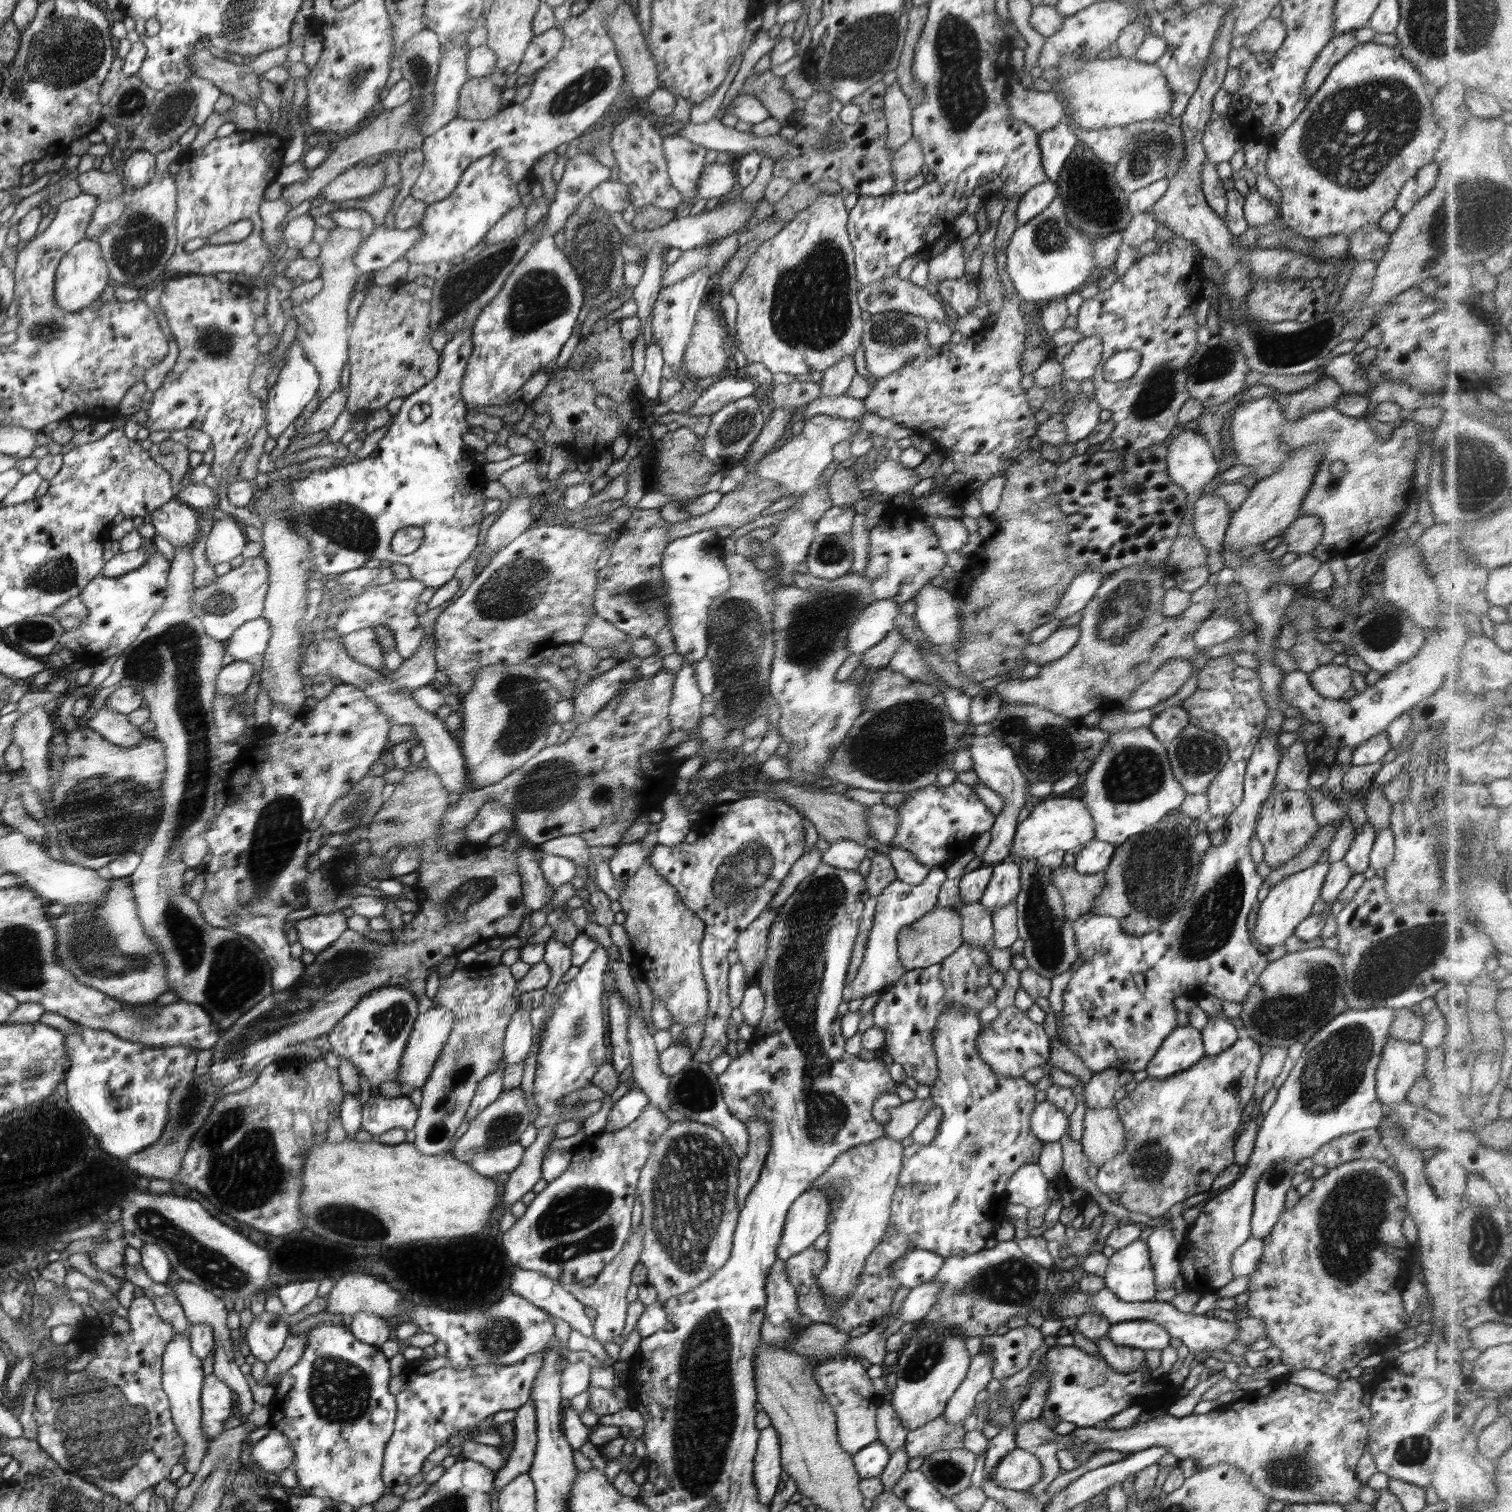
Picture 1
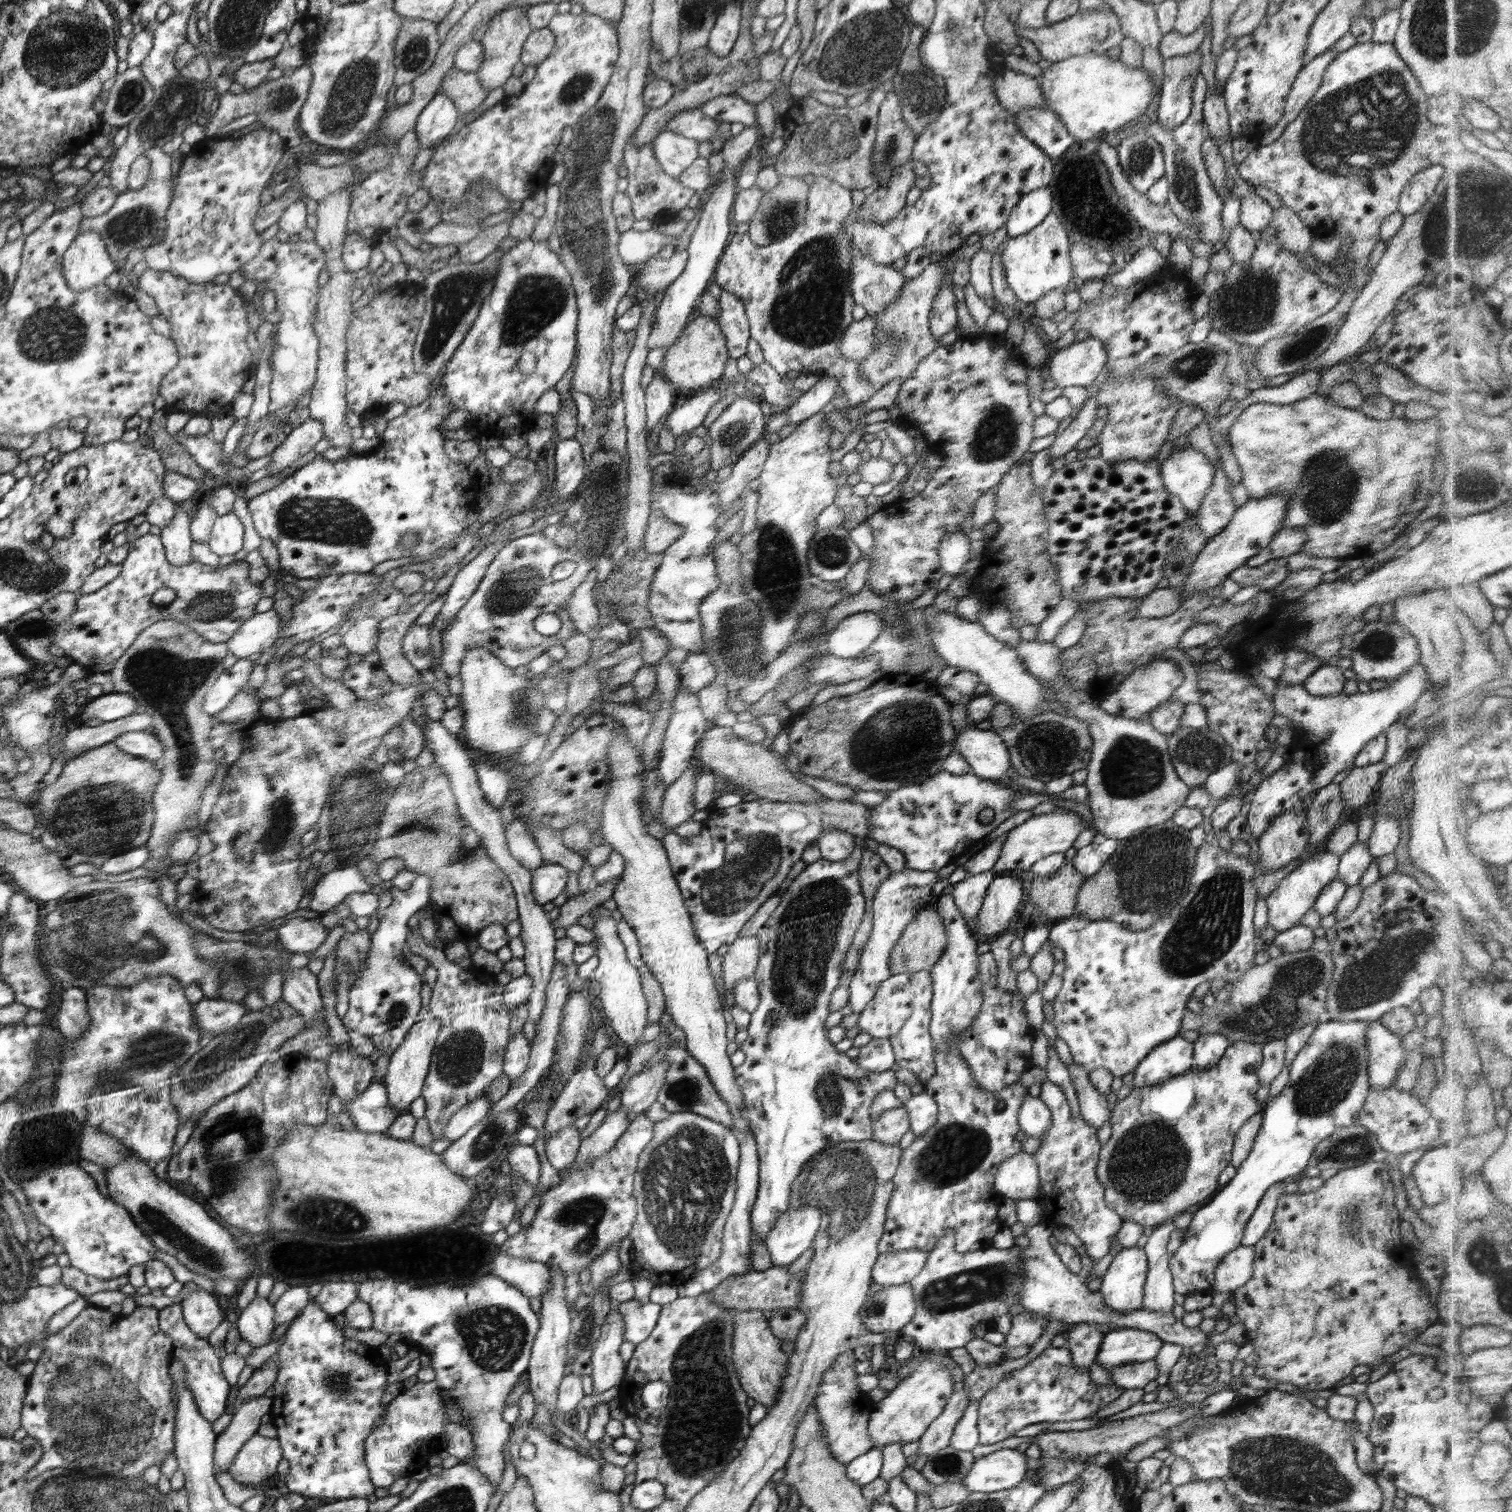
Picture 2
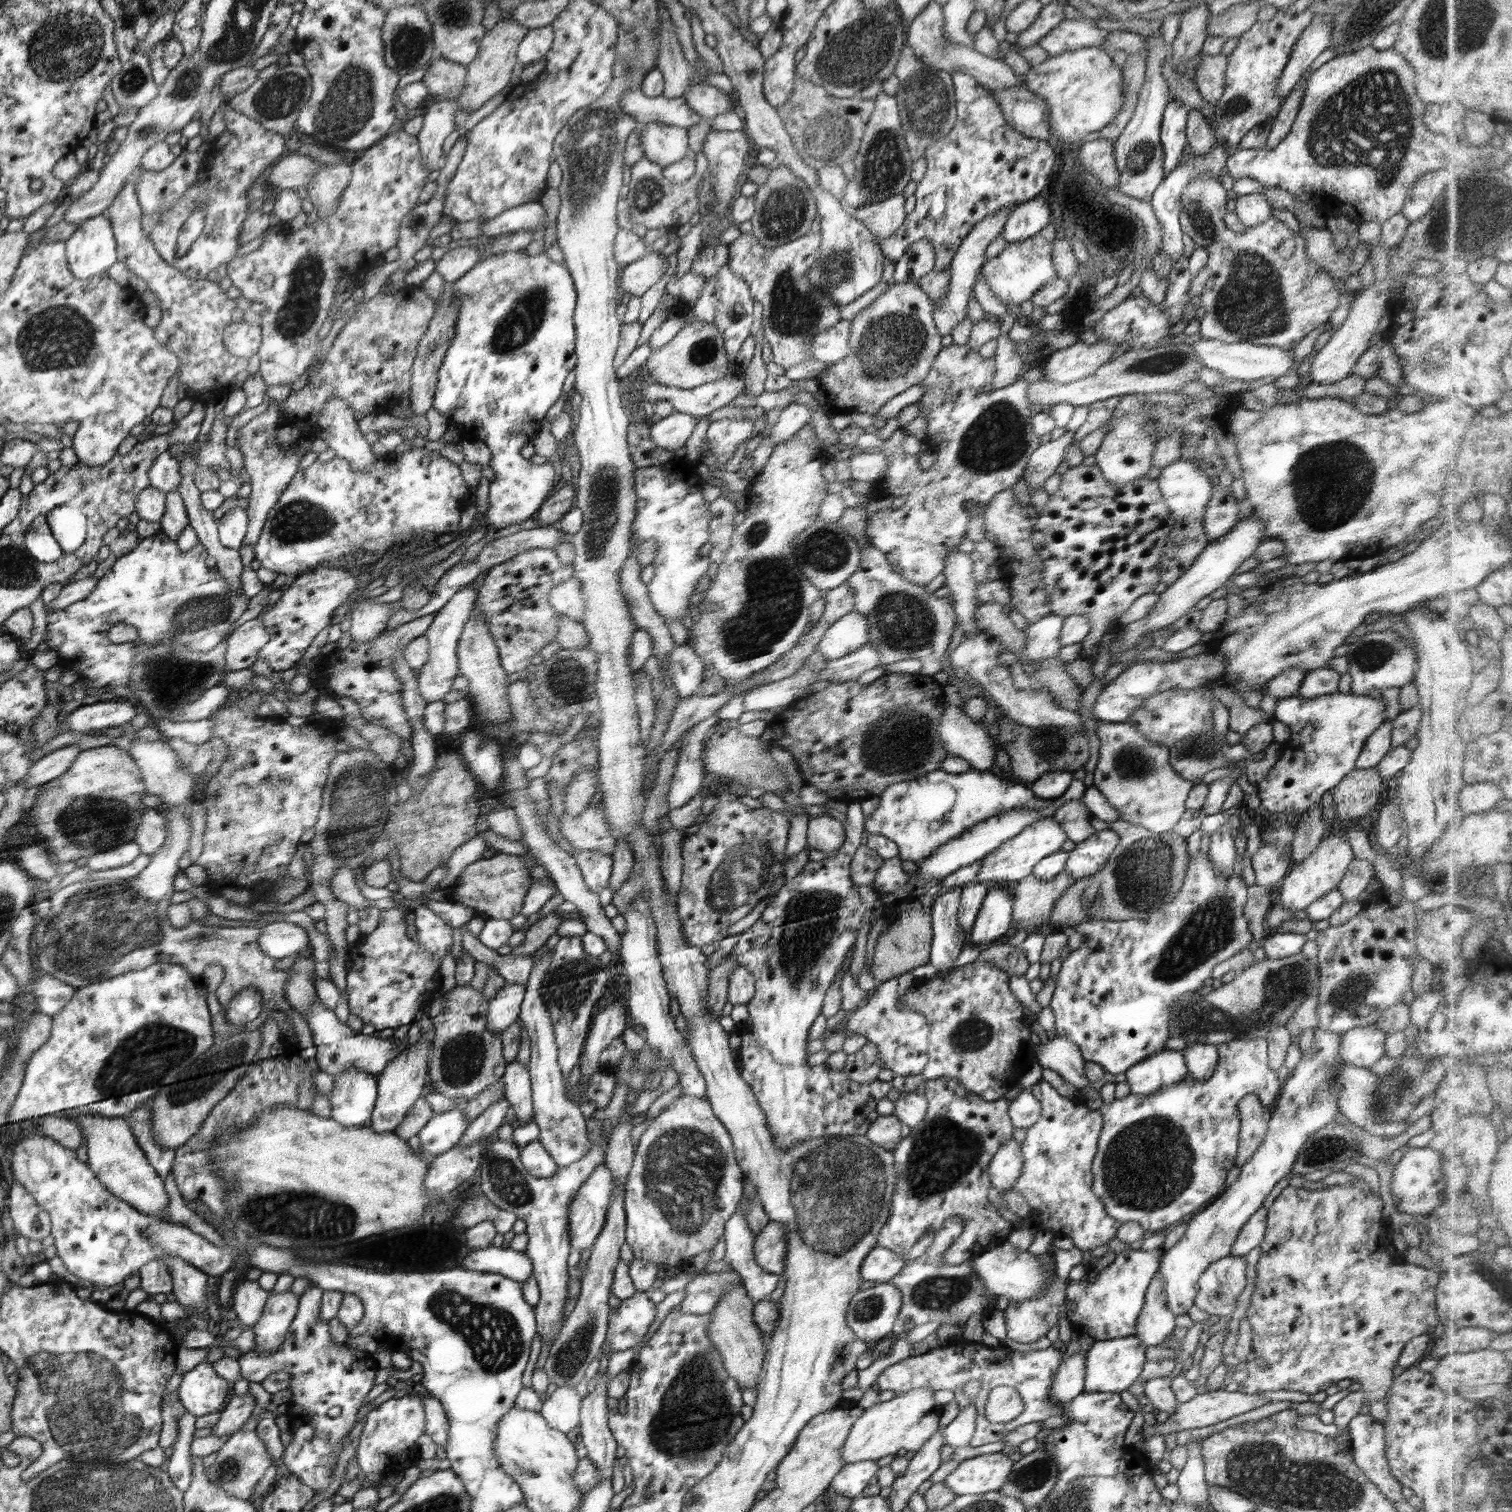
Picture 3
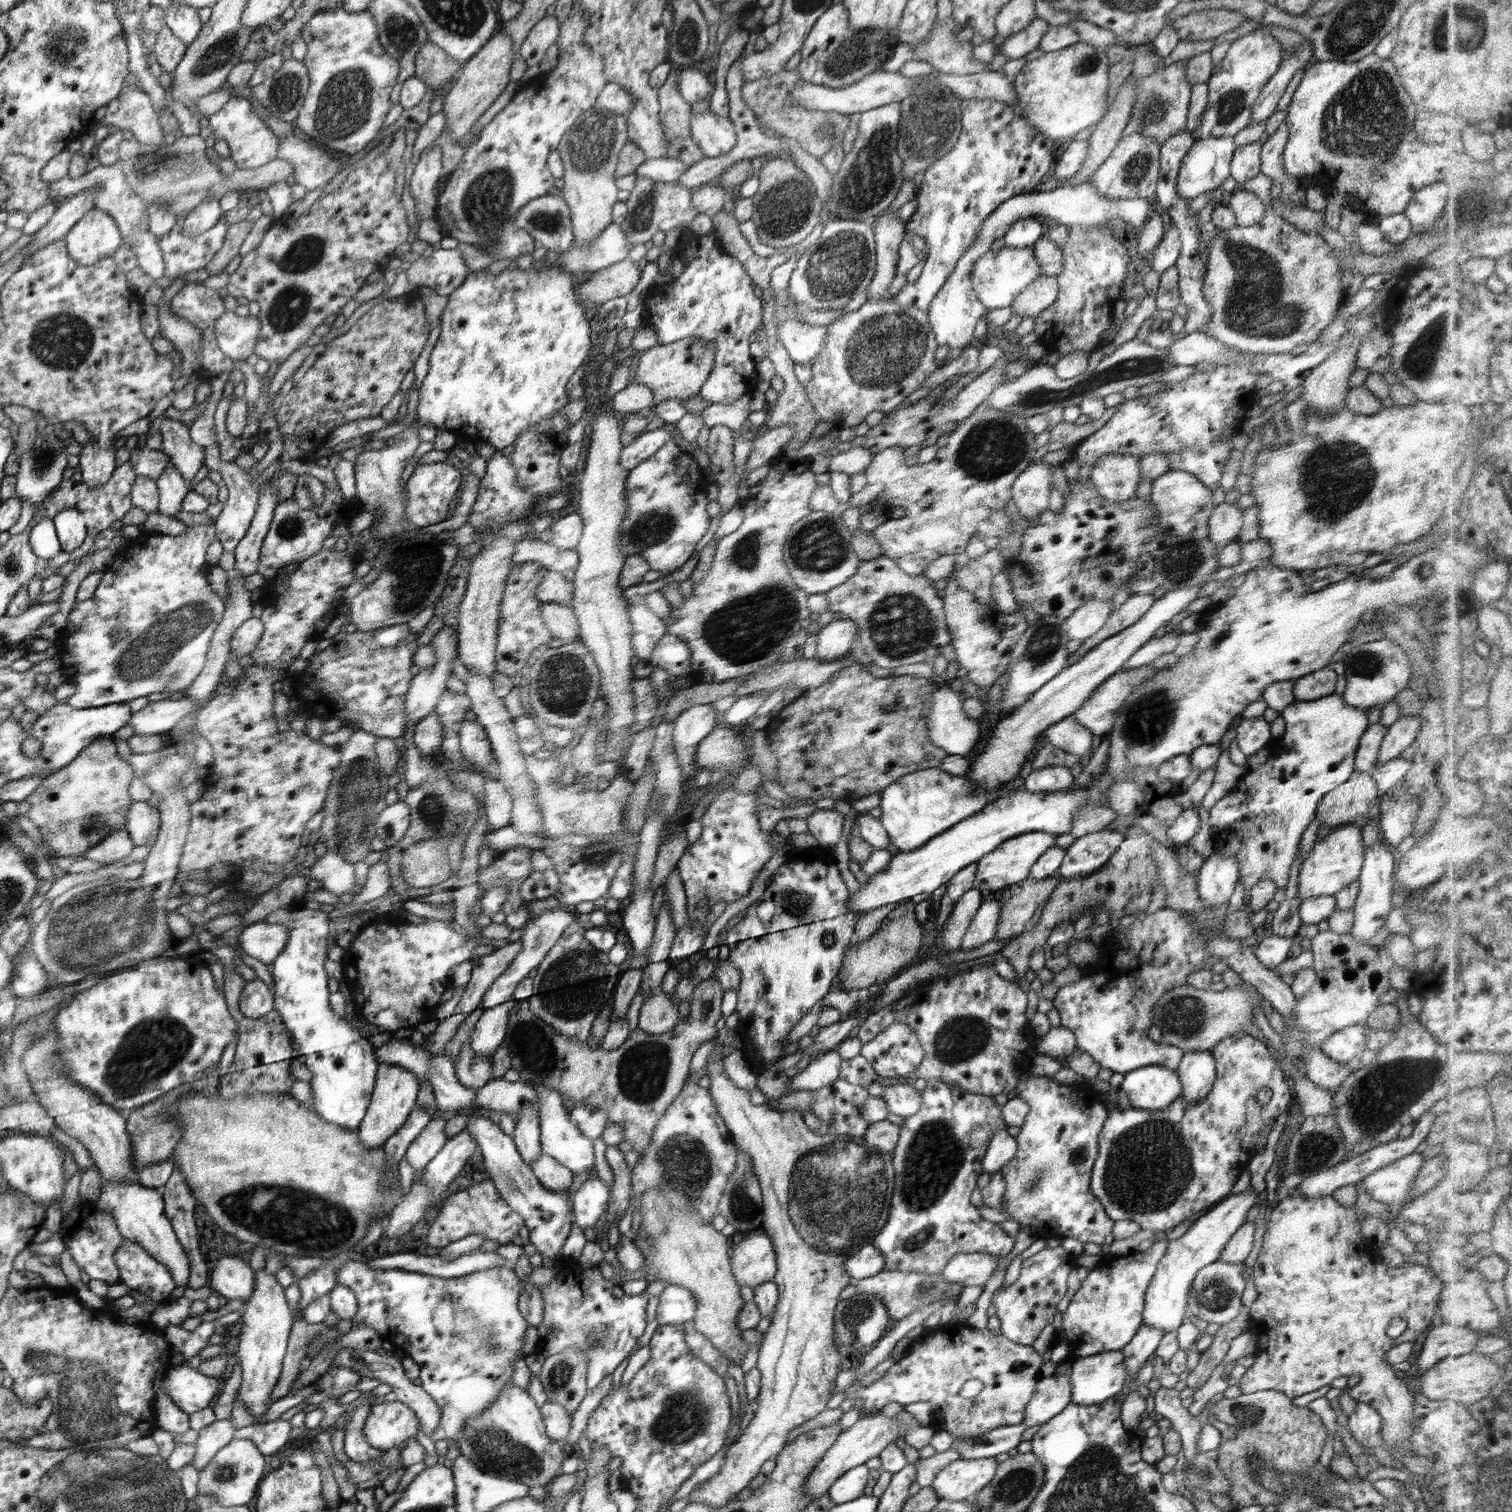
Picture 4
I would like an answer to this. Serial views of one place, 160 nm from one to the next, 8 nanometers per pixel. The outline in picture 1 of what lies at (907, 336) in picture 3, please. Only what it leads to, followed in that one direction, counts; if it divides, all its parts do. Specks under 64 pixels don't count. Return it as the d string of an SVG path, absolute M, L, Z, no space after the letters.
M955 237L946 249L935 257L927 257L929 281L937 285L948 279L957 279L965 274L966 254L962 247L963 239Z

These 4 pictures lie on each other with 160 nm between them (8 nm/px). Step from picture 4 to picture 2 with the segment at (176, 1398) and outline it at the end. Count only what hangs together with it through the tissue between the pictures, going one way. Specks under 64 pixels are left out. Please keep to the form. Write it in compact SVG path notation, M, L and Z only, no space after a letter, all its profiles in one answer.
M172 1304L172 1306L160 1310L159 1315L163 1331L172 1337L176 1356L183 1362L187 1370L187 1387L191 1389L199 1411L208 1420L216 1422L222 1414L226 1413L226 1400L230 1394L230 1384L223 1375L222 1359L214 1347L208 1343L208 1339L200 1338L191 1331L187 1321L184 1320L180 1304Z

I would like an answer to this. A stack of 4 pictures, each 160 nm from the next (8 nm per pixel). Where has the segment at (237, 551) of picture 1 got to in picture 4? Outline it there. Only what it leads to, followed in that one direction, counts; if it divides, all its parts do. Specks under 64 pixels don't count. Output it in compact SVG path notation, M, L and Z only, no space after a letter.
M218 445L205 448L206 456L204 464L209 470L215 470L222 474L223 484L229 490L228 499L224 503L220 515L214 519L218 539L226 552L234 552L239 544L247 535L248 528L251 527L252 519L255 518L255 512L259 506L259 486L254 482L251 476L241 467L233 462L226 462L221 459Z

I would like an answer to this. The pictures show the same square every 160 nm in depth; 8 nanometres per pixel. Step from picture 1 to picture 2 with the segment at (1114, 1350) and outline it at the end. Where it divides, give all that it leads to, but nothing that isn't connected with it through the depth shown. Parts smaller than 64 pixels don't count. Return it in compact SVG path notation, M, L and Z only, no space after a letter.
M1152 1359L1146 1362L1135 1362L1112 1367L1110 1376L1116 1385L1124 1389L1133 1389L1144 1388L1148 1382L1156 1380L1158 1372L1157 1362Z

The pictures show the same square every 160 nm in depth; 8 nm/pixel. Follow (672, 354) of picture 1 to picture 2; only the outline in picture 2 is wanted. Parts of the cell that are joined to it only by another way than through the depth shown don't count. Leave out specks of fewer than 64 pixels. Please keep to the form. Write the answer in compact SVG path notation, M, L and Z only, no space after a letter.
M758 125L745 127L743 132L724 142L724 146L720 150L726 163L724 171L722 171L722 176L716 177L715 186L709 190L709 195L705 197L699 208L702 215L690 238L688 248L686 248L689 259L684 272L663 291L663 297L653 316L651 333L648 338L649 350L655 348L670 349L676 345L676 341L680 339L685 326L696 315L696 306L700 303L700 297L707 291L710 280L713 280L718 261L722 254L725 254L725 248L730 240L729 214L734 204L734 198L739 191L735 178L744 161L754 154L752 147L761 144L761 142L762 135Z

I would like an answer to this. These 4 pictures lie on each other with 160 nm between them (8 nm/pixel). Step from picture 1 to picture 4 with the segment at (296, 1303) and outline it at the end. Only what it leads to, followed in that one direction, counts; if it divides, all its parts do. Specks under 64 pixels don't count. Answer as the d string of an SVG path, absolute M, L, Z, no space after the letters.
M265 1268L255 1271L253 1293L240 1317L242 1329L239 1334L237 1356L242 1368L242 1383L236 1398L244 1402L254 1416L264 1416L266 1410L274 1403L270 1400L271 1392L281 1375L283 1358L293 1327L293 1312L286 1302L284 1289L276 1280L275 1274L266 1272Z

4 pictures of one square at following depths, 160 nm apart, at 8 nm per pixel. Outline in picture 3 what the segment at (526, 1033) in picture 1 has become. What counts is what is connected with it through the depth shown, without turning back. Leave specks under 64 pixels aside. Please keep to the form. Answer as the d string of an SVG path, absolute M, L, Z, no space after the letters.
M514 1060L507 1064L505 1074L501 1078L504 1083L504 1095L512 1108L511 1121L517 1126L532 1121L533 1101L528 1068Z

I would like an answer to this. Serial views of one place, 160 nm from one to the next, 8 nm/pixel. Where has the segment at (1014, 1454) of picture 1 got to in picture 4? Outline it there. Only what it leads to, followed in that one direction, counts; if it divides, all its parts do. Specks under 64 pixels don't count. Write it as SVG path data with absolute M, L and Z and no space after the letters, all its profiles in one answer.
M995 1457L985 1459L960 1458L951 1462L946 1468L942 1468L937 1473L931 1487L934 1489L934 1494L941 1499L954 1502L970 1501L972 1496L980 1492L994 1478L998 1465Z

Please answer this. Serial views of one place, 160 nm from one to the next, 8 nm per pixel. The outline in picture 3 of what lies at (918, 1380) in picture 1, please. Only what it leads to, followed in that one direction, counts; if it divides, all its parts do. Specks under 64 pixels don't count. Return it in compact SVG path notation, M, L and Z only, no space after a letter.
M914 1389L913 1391L896 1394L896 1397L886 1402L879 1402L867 1408L860 1418L854 1423L850 1434L843 1446L843 1459L845 1464L863 1460L878 1460L888 1454L896 1454L898 1450L912 1450L916 1452L939 1429L942 1406L937 1406L934 1401L934 1389Z

